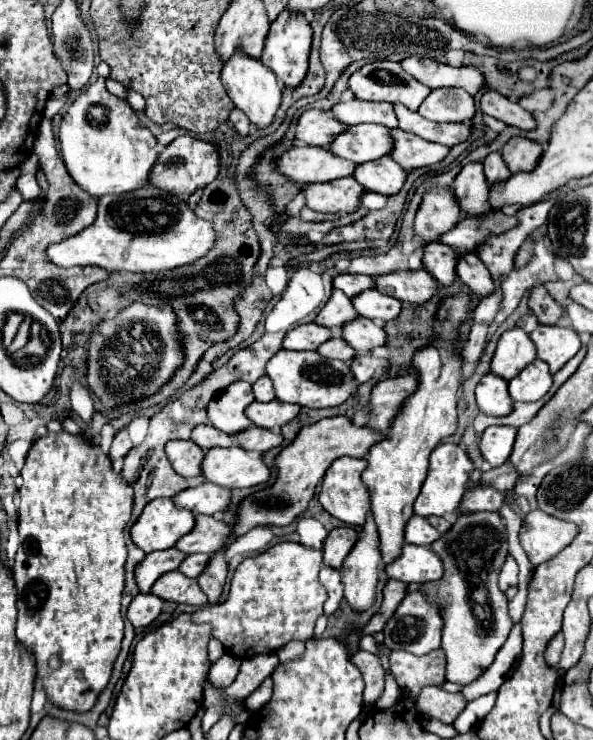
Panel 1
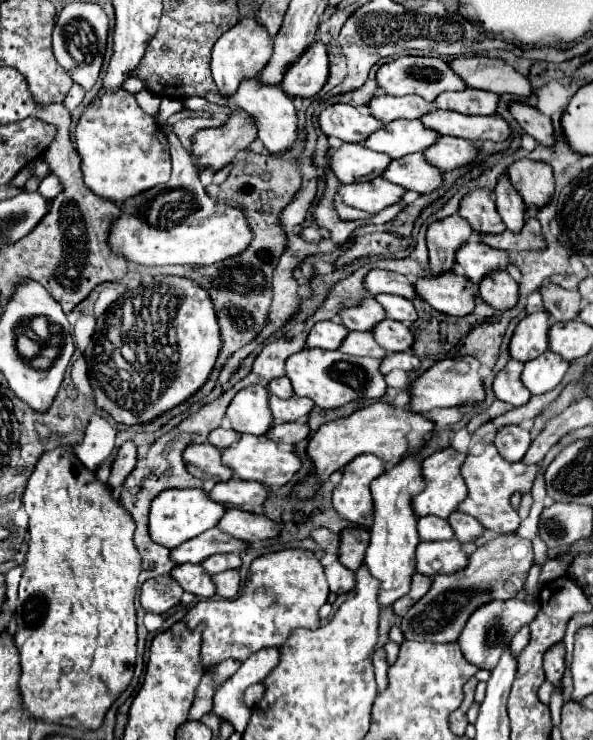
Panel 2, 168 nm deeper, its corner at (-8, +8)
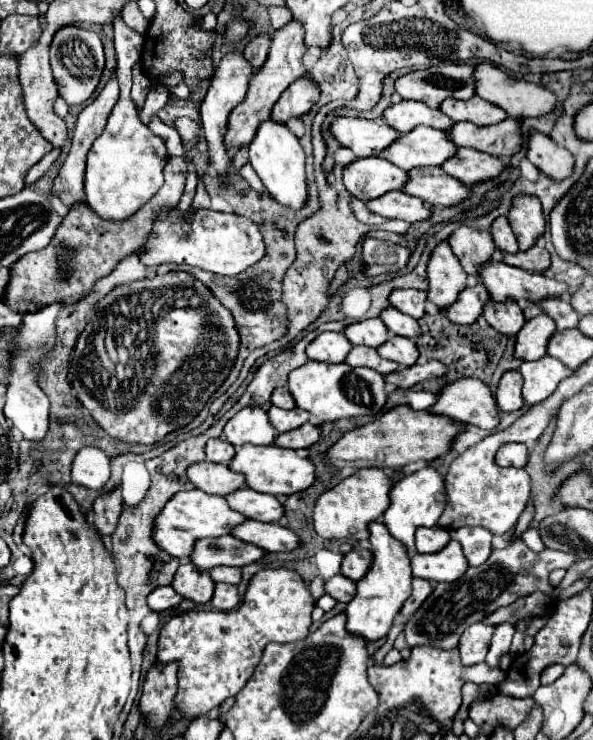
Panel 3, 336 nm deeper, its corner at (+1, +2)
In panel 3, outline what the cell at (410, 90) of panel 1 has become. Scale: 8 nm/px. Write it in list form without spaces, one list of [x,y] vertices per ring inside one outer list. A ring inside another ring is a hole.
[[[440,64],[410,72],[396,80],[396,92],[406,100],[420,100],[430,108],[440,108],[442,100],[468,100],[476,94],[472,64]]]

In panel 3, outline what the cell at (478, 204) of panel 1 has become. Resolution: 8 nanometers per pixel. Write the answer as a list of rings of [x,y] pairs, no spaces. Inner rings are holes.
[[[460,226],[448,240],[452,252],[458,256],[464,272],[478,278],[482,264],[492,260],[496,246],[490,232],[478,232],[468,226]]]

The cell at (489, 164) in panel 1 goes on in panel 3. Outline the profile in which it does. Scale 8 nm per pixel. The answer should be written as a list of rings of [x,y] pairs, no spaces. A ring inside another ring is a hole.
[[[498,218],[492,228],[490,228],[490,234],[492,234],[492,240],[496,244],[498,250],[502,252],[508,252],[508,254],[514,254],[518,252],[518,242],[516,242],[516,236],[508,224],[506,218]]]

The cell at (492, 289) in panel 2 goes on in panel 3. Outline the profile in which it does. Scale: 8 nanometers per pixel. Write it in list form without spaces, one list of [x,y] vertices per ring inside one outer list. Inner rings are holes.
[[[508,300],[504,304],[498,302],[488,302],[484,306],[484,314],[486,322],[500,334],[504,336],[516,336],[520,332],[520,328],[524,326],[524,314],[518,308],[518,304],[514,300]]]

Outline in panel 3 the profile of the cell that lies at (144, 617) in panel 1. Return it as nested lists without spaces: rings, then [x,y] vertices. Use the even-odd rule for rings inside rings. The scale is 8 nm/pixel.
[[[158,586],[150,596],[148,596],[148,606],[154,612],[162,612],[168,608],[174,608],[182,602],[184,598],[180,594],[176,594],[176,590],[172,586]]]

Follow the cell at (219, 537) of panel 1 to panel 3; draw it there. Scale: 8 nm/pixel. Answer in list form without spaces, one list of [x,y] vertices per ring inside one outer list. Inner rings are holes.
[[[246,520],[244,524],[232,530],[232,536],[246,540],[254,546],[264,548],[266,552],[292,552],[302,546],[302,540],[282,524],[266,524],[256,520]]]

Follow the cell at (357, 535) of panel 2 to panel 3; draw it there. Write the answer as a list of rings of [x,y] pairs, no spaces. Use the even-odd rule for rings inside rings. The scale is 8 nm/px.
[[[354,548],[348,554],[344,554],[344,562],[342,562],[342,574],[354,582],[362,580],[366,576],[366,572],[370,570],[372,564],[372,552],[362,550],[362,548]]]

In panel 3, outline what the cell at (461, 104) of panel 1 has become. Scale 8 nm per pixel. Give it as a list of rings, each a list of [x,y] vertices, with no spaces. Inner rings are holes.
[[[474,96],[464,102],[462,100],[444,100],[440,110],[446,116],[450,116],[454,122],[472,122],[476,126],[492,126],[492,124],[498,124],[508,118],[508,114],[502,108],[482,100],[480,96]]]

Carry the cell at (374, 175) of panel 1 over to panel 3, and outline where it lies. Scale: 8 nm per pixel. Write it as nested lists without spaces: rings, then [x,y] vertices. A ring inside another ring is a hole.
[[[438,166],[410,170],[406,194],[418,196],[432,206],[458,206],[470,196],[470,188],[460,184],[454,176],[446,174]]]

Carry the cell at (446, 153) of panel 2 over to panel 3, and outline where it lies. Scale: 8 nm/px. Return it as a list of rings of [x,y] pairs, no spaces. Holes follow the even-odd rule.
[[[458,148],[458,154],[444,162],[442,166],[450,176],[458,178],[466,186],[474,186],[478,182],[488,182],[492,178],[498,178],[500,172],[506,168],[506,164],[490,156],[486,152],[470,150],[470,148]]]

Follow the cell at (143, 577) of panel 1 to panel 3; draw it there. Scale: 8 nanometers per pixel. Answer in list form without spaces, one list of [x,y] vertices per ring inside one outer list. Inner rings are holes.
[[[228,534],[220,538],[200,540],[194,546],[192,562],[202,570],[210,570],[214,566],[246,566],[258,562],[264,554],[266,552],[262,548]]]

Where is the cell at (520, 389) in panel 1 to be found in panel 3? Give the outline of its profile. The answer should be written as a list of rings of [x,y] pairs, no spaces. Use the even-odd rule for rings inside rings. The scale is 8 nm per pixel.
[[[546,354],[540,360],[524,362],[520,366],[520,374],[524,378],[522,396],[528,406],[534,406],[534,404],[546,400],[548,396],[552,396],[554,390],[558,388],[558,384],[564,378],[572,376],[572,370],[566,368],[560,360]]]

